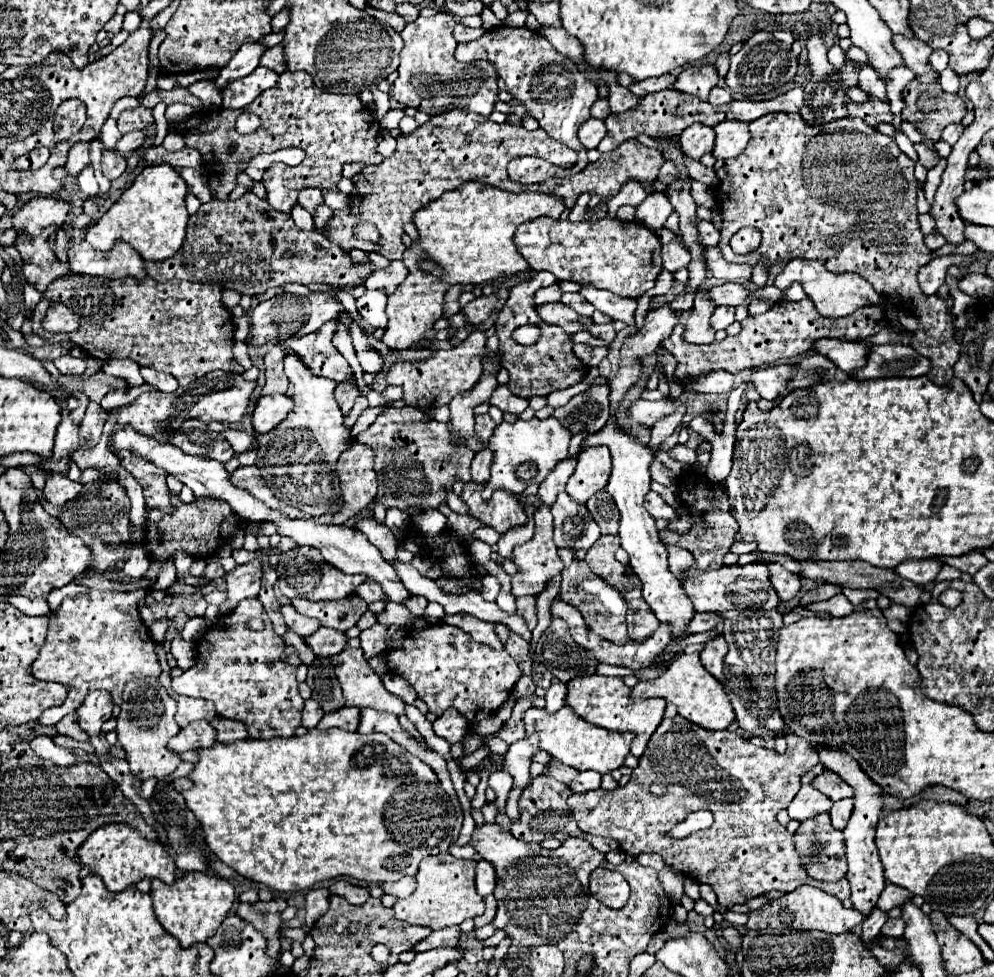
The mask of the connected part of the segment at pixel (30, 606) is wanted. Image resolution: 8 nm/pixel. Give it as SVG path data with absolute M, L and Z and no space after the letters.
M12 594L12 596L4 596L4 599L28 616L43 616L50 613L47 601L42 598L30 600L23 596Z

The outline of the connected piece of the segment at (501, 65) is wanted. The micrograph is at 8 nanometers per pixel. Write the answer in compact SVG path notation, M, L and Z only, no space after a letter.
M500 24L496 28L486 30L474 42L458 44L456 58L460 62L476 62L476 60L488 60L488 62L492 62L496 66L496 70L498 70L498 76L504 80L506 90L524 106L524 110L528 112L528 116L532 116L534 120L538 120L540 128L546 130L554 140L566 144L568 148L576 148L576 152L582 158L582 150L586 152L586 148L578 140L578 128L590 118L590 106L598 100L598 88L596 88L594 82L590 82L588 78L584 78L578 72L576 64L570 58L558 54L550 46L550 42L546 42L546 38L542 38L542 34L538 34L534 30L528 30L526 26L524 28L510 28L510 26Z

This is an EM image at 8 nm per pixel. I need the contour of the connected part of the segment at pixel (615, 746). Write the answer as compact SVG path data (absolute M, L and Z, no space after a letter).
M562 706L556 714L546 714L542 708L528 708L524 714L526 734L538 732L540 736L540 750L548 752L552 758L564 762L566 766L572 766L576 770L594 770L598 774L608 774L616 768L620 768L630 754L630 744L634 740L634 734L630 732L610 732L602 730L598 726L590 726L590 722L578 718L570 706Z

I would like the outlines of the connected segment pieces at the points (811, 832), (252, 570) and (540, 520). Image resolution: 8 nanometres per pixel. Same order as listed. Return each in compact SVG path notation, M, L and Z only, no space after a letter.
M820 814L818 818L810 818L810 820L802 822L798 832L794 834L794 846L796 846L796 852L802 860L802 866L806 868L810 878L816 878L822 882L838 882L838 880L846 878L848 862L846 862L844 834L830 824L828 814Z
M252 560L242 564L226 574L226 600L218 606L220 614L230 614L238 606L238 602L246 596L258 596L262 578L260 560Z
M540 506L540 510L534 514L534 522L536 522L536 530L534 530L534 538L532 542L526 542L518 548L514 548L514 564L518 566L518 574L512 578L512 594L514 596L524 596L524 594L540 594L546 590L546 584L558 576L564 568L560 556L558 556L558 548L552 540L552 514L548 506Z

